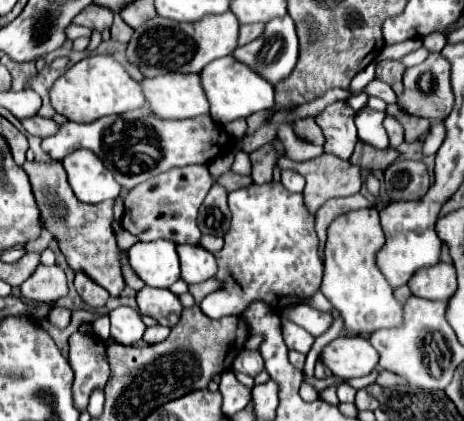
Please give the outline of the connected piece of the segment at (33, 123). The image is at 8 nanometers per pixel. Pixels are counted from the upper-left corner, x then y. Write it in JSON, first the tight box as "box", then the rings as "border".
{"box":[19,115,59,137],"border":[[[39,115],[29,117],[29,119],[19,119],[19,121],[21,121],[21,125],[25,127],[27,133],[39,135],[39,137],[49,137],[59,129],[59,125],[53,119],[43,119]]]}

